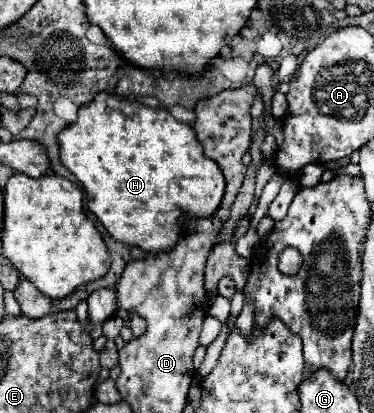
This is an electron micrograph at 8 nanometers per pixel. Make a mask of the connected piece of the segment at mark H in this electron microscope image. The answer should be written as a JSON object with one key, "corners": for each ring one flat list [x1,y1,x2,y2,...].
{"corners":[[98,93,78,109,78,119,58,133,60,161,76,175,86,189,88,209,106,231,120,243,142,247,148,253,162,253,174,247,182,235,182,217,206,217,216,211,224,195,224,175,212,159,204,157,194,129,170,115,164,107,146,107,120,95]]}

